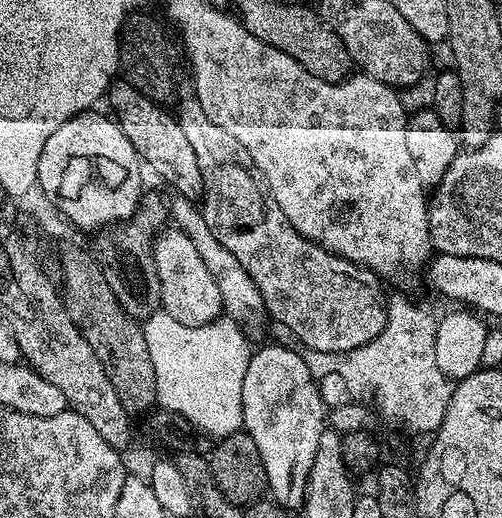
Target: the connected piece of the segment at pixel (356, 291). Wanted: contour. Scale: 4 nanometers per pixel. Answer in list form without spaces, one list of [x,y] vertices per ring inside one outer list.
[[[196,96],[182,98],[174,113],[202,171],[206,227],[254,279],[267,316],[286,323],[303,348],[323,353],[345,353],[377,337],[388,314],[381,278],[302,236],[274,203],[246,147],[208,118]]]

